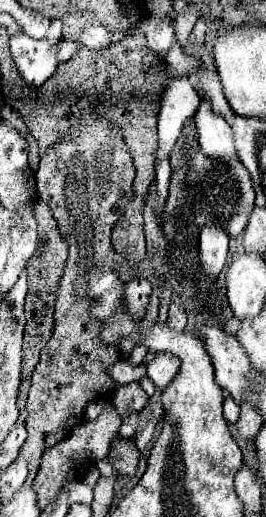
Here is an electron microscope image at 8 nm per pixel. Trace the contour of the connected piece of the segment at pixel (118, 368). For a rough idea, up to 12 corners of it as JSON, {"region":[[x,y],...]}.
{"region":[[118,360],[108,368],[118,386],[140,380],[146,374],[144,364],[130,366]]}

